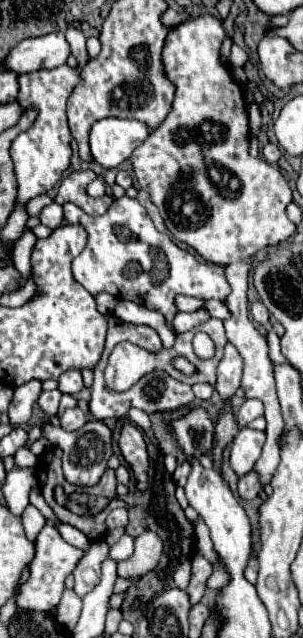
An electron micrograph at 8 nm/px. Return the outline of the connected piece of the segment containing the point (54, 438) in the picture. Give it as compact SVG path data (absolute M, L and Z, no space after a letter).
M42 421L40 423L42 427L42 433L44 437L52 443L52 445L58 445L64 455L62 455L62 469L64 469L64 477L68 483L72 485L78 485L78 487L94 487L102 473L106 471L108 467L108 459L112 457L112 431L108 429L108 425L104 421L90 421L86 423L82 429L78 431L64 431L62 427L56 427L52 423Z

